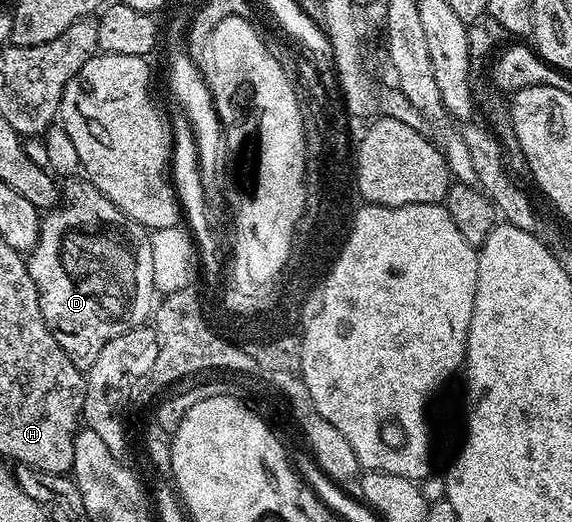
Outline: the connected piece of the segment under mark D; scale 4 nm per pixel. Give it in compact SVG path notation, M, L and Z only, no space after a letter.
M75 181L66 182L69 184L65 191L63 187L63 202L42 218L37 244L28 252L27 262L31 281L35 281L39 293L43 321L47 321L55 341L59 341L76 367L88 369L99 349L103 349L111 337L119 337L119 333L142 326L154 314L151 241L144 225L127 217L127 213L120 211L95 184L71 182Z

